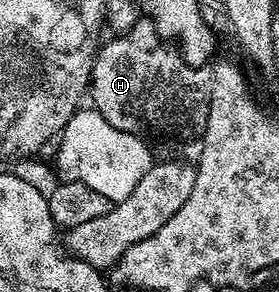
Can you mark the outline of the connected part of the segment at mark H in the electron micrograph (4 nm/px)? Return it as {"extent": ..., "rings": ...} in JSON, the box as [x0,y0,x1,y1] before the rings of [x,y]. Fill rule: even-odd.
{"extent":[91,18,209,136],"rings":[[[139,18],[131,30],[106,39],[98,47],[93,63],[91,81],[92,107],[115,130],[123,130],[132,136],[193,136],[204,133],[209,117],[209,76],[200,67],[187,63],[185,57],[172,43],[166,42],[157,32],[153,21]]]}

